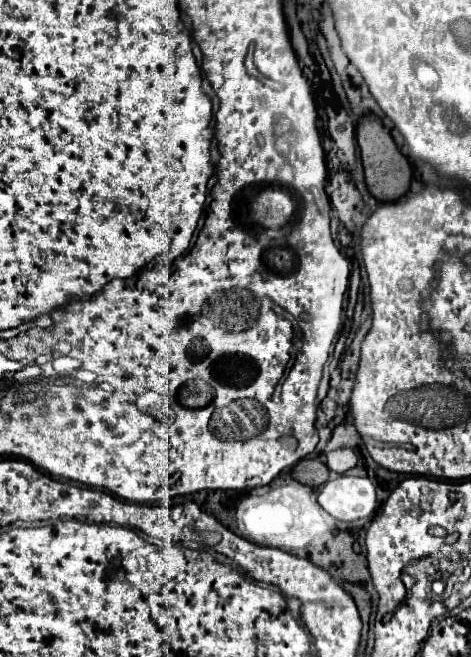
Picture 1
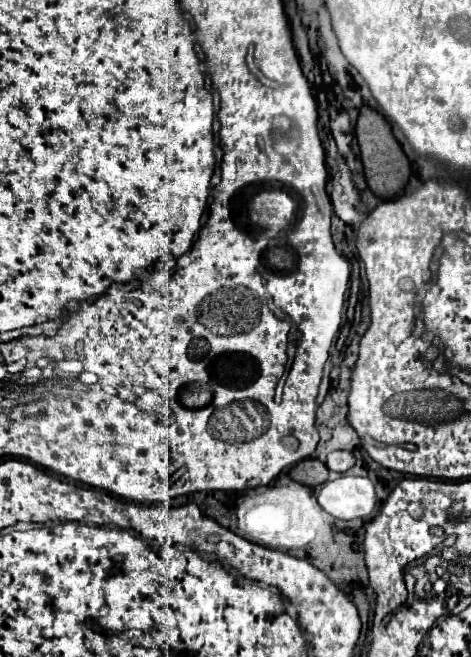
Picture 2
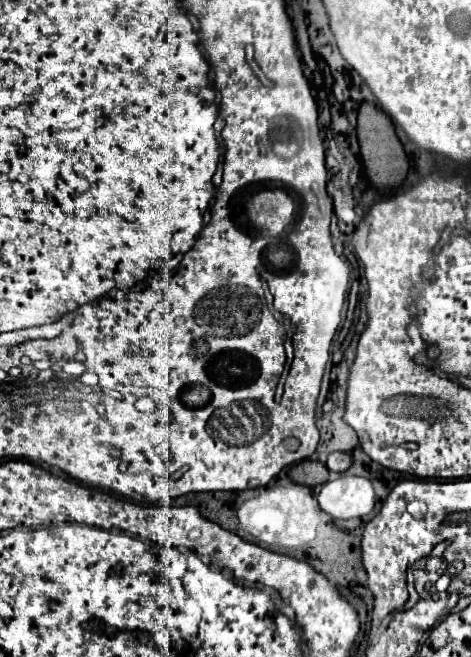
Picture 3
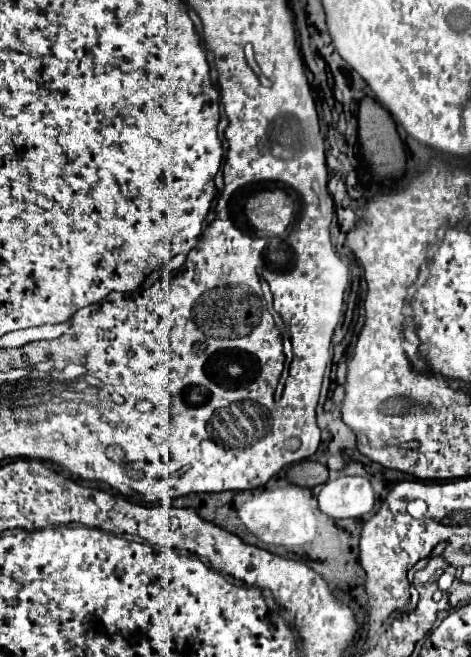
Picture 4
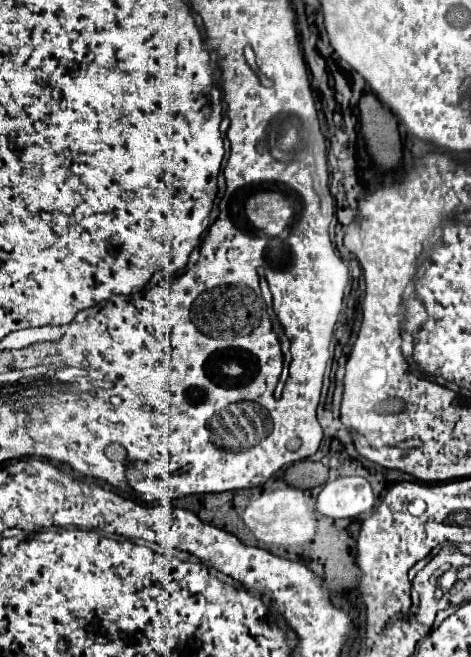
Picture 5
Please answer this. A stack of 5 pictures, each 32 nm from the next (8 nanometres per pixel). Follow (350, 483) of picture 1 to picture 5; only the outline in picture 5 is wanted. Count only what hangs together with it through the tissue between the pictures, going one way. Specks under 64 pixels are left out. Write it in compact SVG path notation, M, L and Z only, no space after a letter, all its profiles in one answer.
M348 476L324 484L316 500L316 512L328 518L356 518L372 512L374 494L366 478Z

